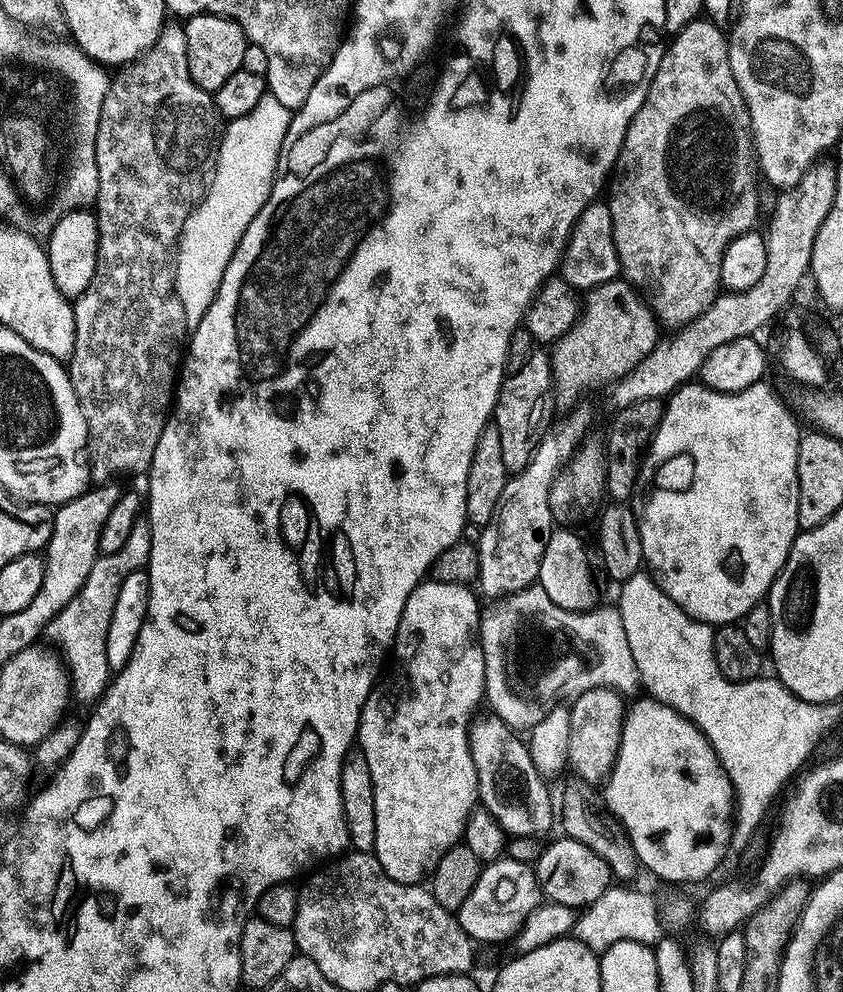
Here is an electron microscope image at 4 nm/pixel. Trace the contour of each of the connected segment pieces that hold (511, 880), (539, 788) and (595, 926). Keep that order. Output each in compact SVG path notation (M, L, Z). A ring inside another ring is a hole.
M499 858L487 863L480 871L470 897L456 910L456 917L469 937L480 942L504 942L513 939L523 923L544 900L543 889L535 869L511 858Z
M491 710L473 715L468 726L468 745L470 754L474 758L474 770L478 778L478 800L482 808L488 811L497 823L501 825L509 837L535 836L547 830L554 824L554 796L548 793L545 777L538 774L538 770L531 760L528 745L510 726L495 715Z
M614 884L608 888L607 892L602 894L601 898L595 900L588 906L575 921L572 936L587 946L592 952L601 954L614 943L622 940L638 941L643 944L654 946L658 944L663 937L664 927L659 916L659 907L657 901L653 901L648 895L632 889L632 886Z

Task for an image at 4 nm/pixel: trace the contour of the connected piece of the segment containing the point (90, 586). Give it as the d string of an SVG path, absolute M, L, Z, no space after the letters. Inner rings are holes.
M136 519L134 530L130 530L130 538L126 538L122 550L97 556L82 590L74 594L71 602L49 624L49 635L52 634L64 650L62 654L71 679L88 680L96 694L103 693L110 680L110 669L106 662L106 633L110 631L110 617L114 614L118 593L122 590L122 582L126 582L130 574L141 571L147 565L151 541L152 531L147 519Z

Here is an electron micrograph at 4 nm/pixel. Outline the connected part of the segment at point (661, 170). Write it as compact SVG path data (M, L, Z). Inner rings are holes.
M697 18L671 37L665 54L660 59L658 70L648 83L646 98L626 130L626 138L622 142L622 150L616 159L614 175L610 180L610 191L607 193L609 196L606 196L610 218L614 222L614 246L620 259L623 279L640 293L657 321L663 327L665 324L668 328L674 328L672 330L680 330L692 323L721 295L720 271L726 250L744 232L753 231L755 224L752 223L756 220L756 192L750 185L744 184L743 174L736 172L736 156L732 153L732 128L720 117L720 88L736 88L736 79L732 77L732 67L728 61L728 41L725 33L720 32L723 31L708 18Z

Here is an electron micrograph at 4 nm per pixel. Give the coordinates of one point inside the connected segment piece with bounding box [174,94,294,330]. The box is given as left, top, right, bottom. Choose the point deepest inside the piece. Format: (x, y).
(245, 164)

